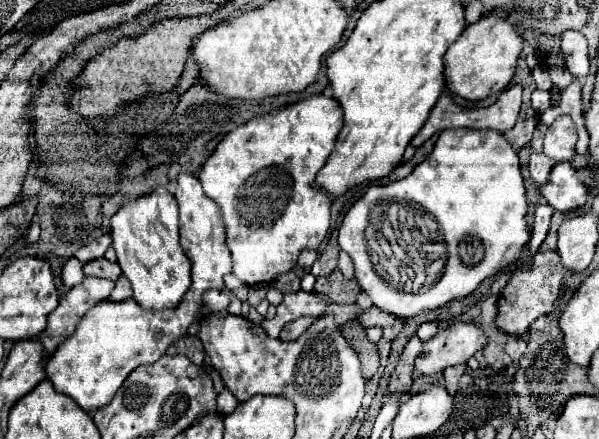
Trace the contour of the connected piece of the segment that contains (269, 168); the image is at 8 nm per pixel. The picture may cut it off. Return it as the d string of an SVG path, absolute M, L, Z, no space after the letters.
M312 94L296 104L278 108L274 112L256 116L222 138L216 150L200 168L200 182L204 194L208 194L222 208L226 224L226 242L232 254L232 272L248 286L258 282L272 282L278 274L288 272L298 260L300 250L320 248L330 228L330 204L328 192L314 186L318 172L330 158L340 128L344 124L344 110L332 96Z

